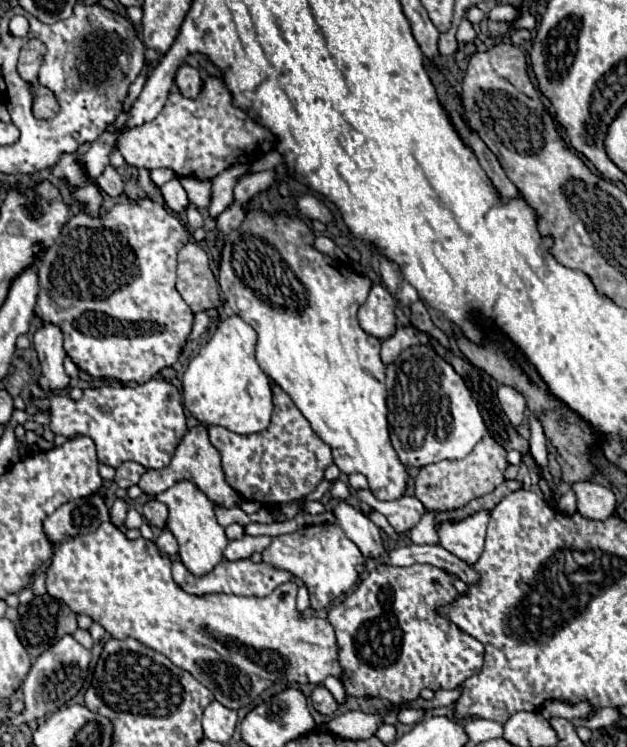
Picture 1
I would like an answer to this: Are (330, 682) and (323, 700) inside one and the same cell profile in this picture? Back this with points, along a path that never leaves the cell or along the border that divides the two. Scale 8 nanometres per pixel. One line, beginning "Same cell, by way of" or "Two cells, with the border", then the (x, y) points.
Two cells, with the border (323, 684), (325, 687), (327, 687), (327, 689), (329, 689), (334, 699), (337, 700), (338, 704)

